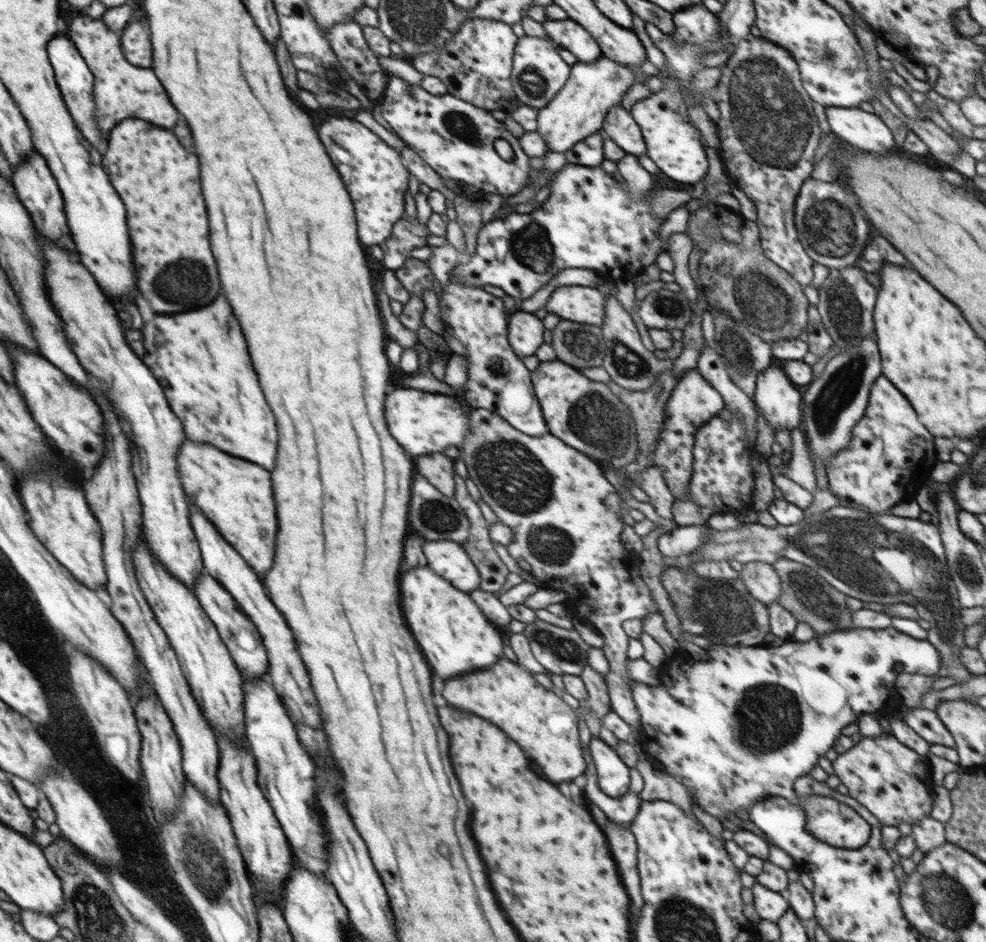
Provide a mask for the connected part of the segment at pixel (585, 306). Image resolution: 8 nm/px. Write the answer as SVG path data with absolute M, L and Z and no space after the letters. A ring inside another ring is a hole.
M561 286L554 289L545 309L561 319L601 326L605 317L605 302L605 294L597 288Z

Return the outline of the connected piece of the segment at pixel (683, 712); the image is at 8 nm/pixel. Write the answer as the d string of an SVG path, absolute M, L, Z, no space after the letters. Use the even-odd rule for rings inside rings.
M888 627L878 630L861 629L857 632L856 629L839 630L825 635L814 635L808 642L798 642L795 640L785 640L780 646L728 646L727 643L718 643L712 641L707 653L709 659L705 661L696 660L696 662L686 662L680 666L680 674L676 674L674 678L682 678L678 684L668 684L662 682L657 684L660 686L649 686L648 684L640 684L635 682L632 685L632 696L636 703L636 708L640 713L640 735L636 741L642 745L646 745L646 755L654 764L654 768L662 771L668 776L672 776L680 784L687 788L688 794L692 800L699 804L699 807L708 812L710 816L716 819L727 818L726 814L734 814L735 810L746 810L758 800L764 800L769 796L781 796L789 801L799 803L799 805L806 811L807 814L807 828L810 834L816 838L831 844L838 848L858 849L864 846L871 837L871 826L860 816L853 808L847 804L838 802L836 798L829 796L798 796L793 789L794 781L804 774L809 772L819 764L822 756L834 746L834 742L841 735L841 730L845 726L854 724L859 719L860 715L866 713L876 713L885 711L884 706L888 702L889 692L895 689L896 679L899 674L923 674L926 676L935 676L941 667L941 656L936 647L930 641L923 638L918 640L912 638L894 627Z

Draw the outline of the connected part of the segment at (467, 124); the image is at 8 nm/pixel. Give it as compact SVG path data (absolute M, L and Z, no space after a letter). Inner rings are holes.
M388 76L387 87L380 103L381 115L397 136L420 155L440 177L460 180L476 186L485 193L499 194L504 201L518 194L522 188L534 184L538 173L530 170L530 156L522 151L519 138L513 136L504 125L492 117L491 111L474 106L453 95L432 95L418 85L410 85L404 79ZM507 140L514 150L512 161L502 159L494 149L494 141Z

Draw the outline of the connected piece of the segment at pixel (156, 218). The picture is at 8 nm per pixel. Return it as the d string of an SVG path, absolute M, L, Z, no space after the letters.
M128 118L110 132L110 150L106 150L102 166L114 178L114 186L122 190L126 206L130 206L130 234L134 234L134 258L138 258L138 274L142 274L142 296L154 312L182 314L208 306L220 292L218 268L210 250L210 228L204 198L200 192L198 158L190 154L172 132L150 122Z

